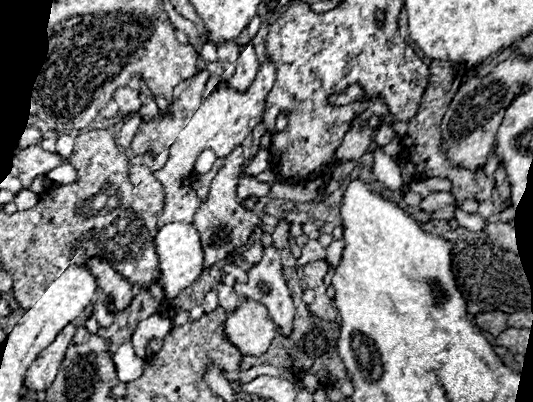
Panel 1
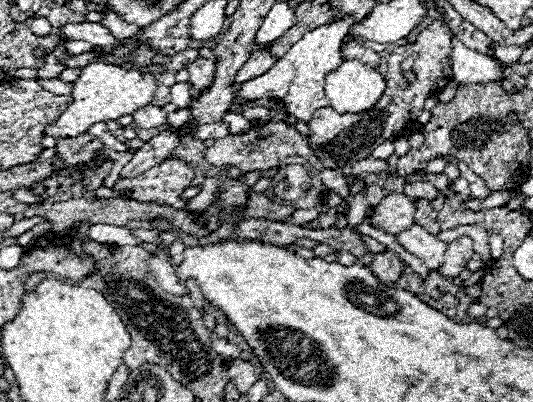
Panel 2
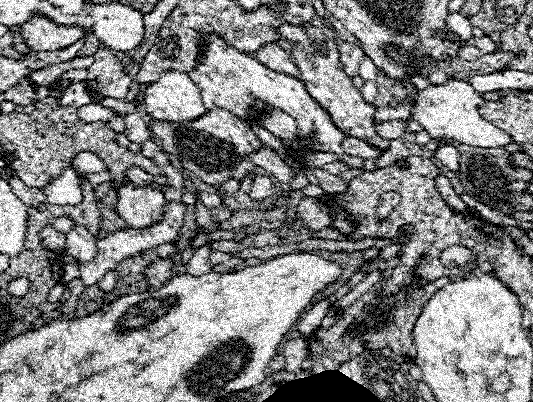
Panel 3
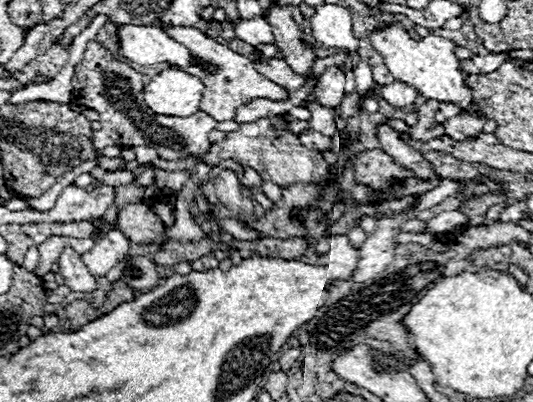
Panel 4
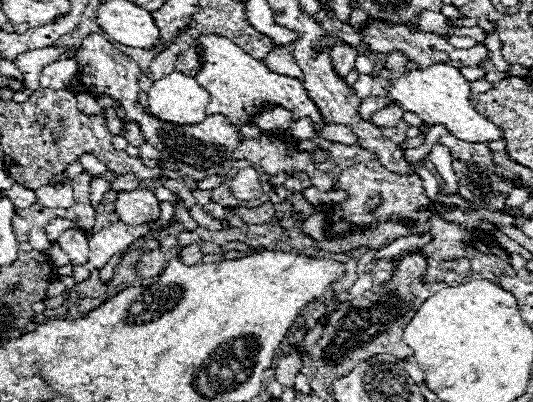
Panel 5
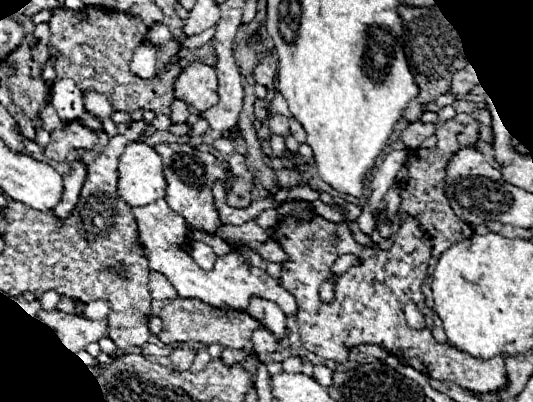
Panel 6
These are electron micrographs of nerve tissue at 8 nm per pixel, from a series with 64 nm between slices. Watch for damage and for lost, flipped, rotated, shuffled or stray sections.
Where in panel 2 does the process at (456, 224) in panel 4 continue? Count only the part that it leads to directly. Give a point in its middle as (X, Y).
(104, 233)

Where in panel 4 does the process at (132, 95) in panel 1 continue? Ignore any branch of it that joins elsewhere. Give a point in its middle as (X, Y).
(332, 86)

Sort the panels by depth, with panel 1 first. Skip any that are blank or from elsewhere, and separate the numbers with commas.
1, 6, 3, 5, 2, 4

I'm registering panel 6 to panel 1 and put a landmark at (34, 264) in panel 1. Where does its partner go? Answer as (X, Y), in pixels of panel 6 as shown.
(35, 241)

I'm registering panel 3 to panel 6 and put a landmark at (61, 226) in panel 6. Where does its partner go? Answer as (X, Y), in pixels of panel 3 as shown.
(159, 14)

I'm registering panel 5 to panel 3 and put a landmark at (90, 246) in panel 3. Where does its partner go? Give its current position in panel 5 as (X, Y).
(83, 246)

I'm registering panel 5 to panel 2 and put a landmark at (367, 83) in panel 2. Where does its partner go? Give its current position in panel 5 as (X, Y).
(165, 90)

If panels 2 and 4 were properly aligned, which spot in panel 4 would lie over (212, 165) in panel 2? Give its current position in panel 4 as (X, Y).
(319, 187)

